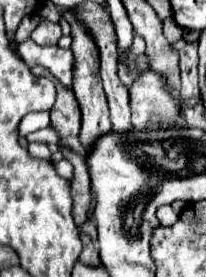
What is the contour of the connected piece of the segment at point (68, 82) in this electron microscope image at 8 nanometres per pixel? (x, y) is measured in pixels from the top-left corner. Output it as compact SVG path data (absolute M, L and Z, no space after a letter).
M32 40L18 44L18 54L26 64L40 64L60 80L64 88L72 88L74 82L74 54L60 46L38 46Z

